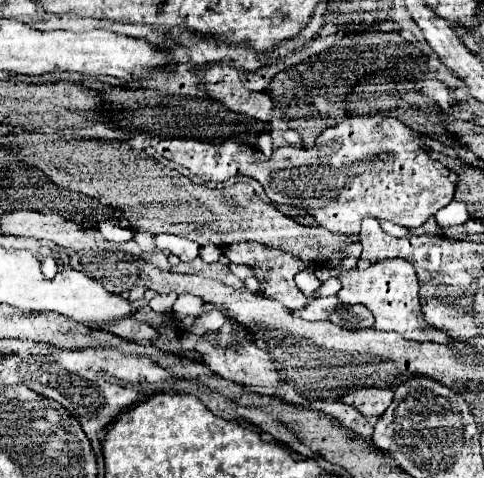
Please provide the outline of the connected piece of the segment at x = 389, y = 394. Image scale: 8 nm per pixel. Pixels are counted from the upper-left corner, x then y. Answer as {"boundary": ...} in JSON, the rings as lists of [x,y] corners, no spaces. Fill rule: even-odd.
{"boundary":[[[361,387],[361,389],[353,389],[345,393],[341,401],[357,407],[365,415],[379,417],[389,407],[389,401],[393,401],[393,391],[377,389],[377,387]]]}

